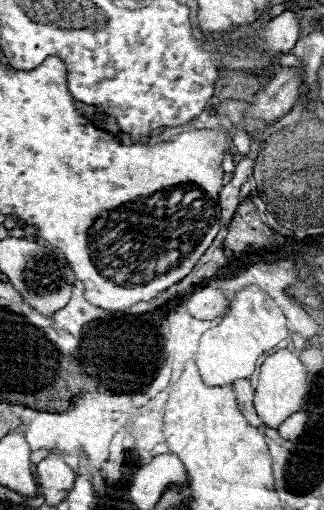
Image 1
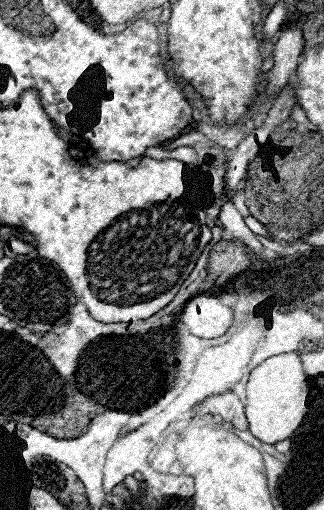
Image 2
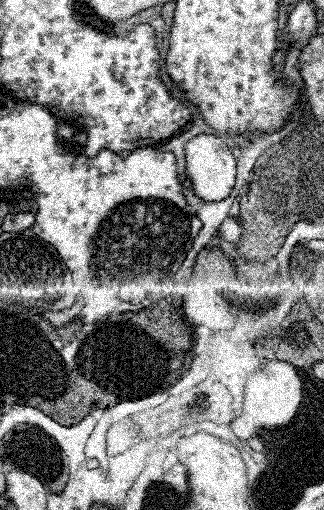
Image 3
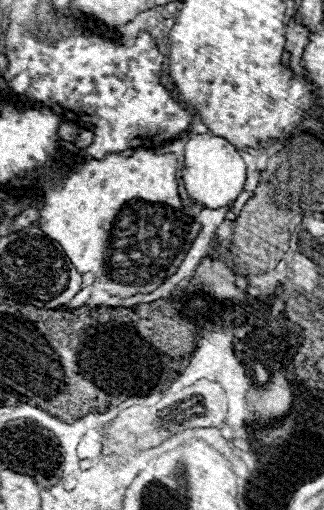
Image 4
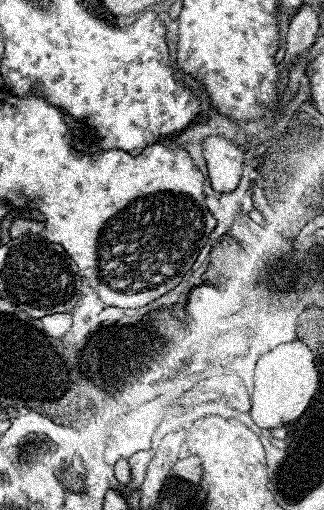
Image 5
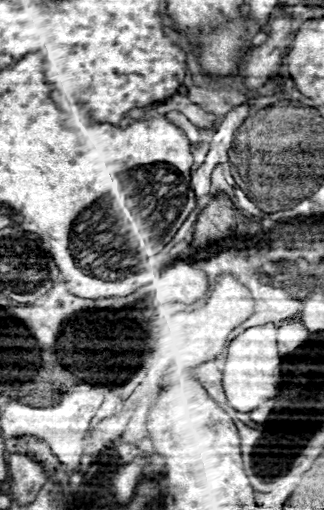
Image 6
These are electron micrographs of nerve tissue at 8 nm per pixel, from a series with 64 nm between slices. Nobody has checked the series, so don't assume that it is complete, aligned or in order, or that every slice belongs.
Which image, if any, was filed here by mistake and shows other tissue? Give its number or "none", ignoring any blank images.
none

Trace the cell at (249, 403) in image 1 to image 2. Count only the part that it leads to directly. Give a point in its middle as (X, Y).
(231, 408)

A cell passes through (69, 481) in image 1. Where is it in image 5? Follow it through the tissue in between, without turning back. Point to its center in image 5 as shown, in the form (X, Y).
(46, 493)

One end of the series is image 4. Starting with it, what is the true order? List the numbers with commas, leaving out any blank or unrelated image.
4, 3, 5, 2, 6, 1

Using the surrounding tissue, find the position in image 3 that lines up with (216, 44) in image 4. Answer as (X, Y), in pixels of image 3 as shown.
(211, 44)

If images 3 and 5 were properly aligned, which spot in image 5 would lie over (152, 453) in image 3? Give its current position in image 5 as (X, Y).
(167, 444)

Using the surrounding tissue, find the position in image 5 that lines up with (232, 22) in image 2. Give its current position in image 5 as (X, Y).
(245, 13)

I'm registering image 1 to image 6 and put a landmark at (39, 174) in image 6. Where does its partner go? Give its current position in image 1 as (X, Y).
(61, 183)

